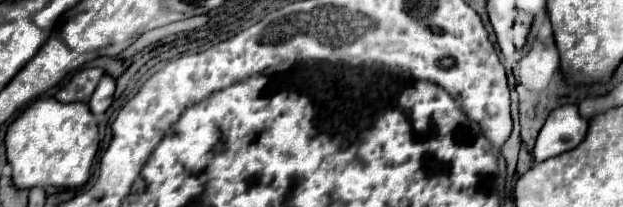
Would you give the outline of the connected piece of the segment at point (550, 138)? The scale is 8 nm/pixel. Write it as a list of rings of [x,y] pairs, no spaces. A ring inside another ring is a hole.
[[[562,105],[554,109],[534,145],[534,161],[544,161],[564,151],[574,149],[588,131],[588,121],[582,119],[578,105]]]

